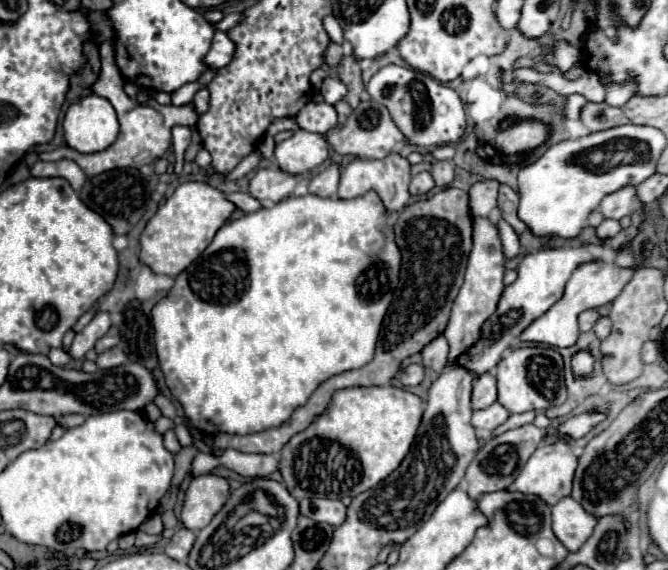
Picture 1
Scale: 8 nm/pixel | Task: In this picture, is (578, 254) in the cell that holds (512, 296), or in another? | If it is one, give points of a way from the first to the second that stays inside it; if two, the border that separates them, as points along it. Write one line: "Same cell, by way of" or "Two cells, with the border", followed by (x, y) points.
Same cell, by way of (543, 267)

